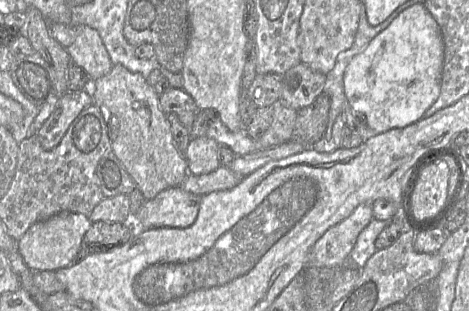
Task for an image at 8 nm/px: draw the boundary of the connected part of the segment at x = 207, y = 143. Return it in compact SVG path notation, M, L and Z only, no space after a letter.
M207 136L191 138L185 152L188 172L193 175L208 174L220 165L220 145Z

